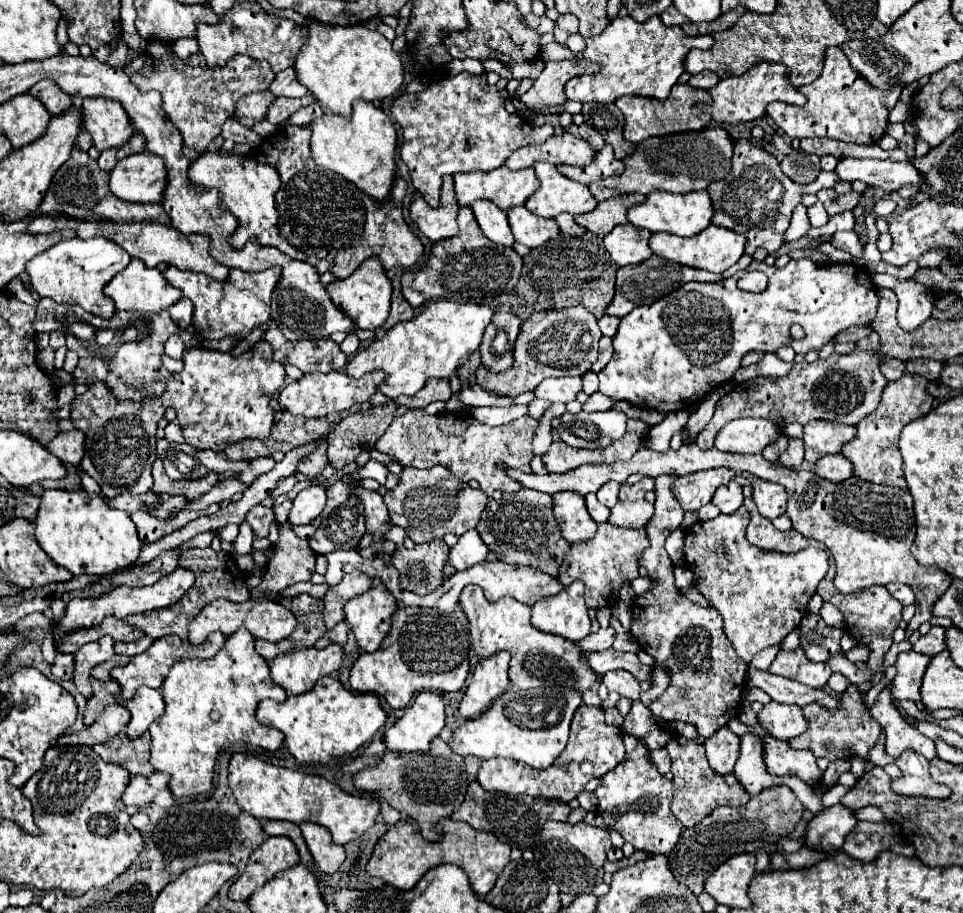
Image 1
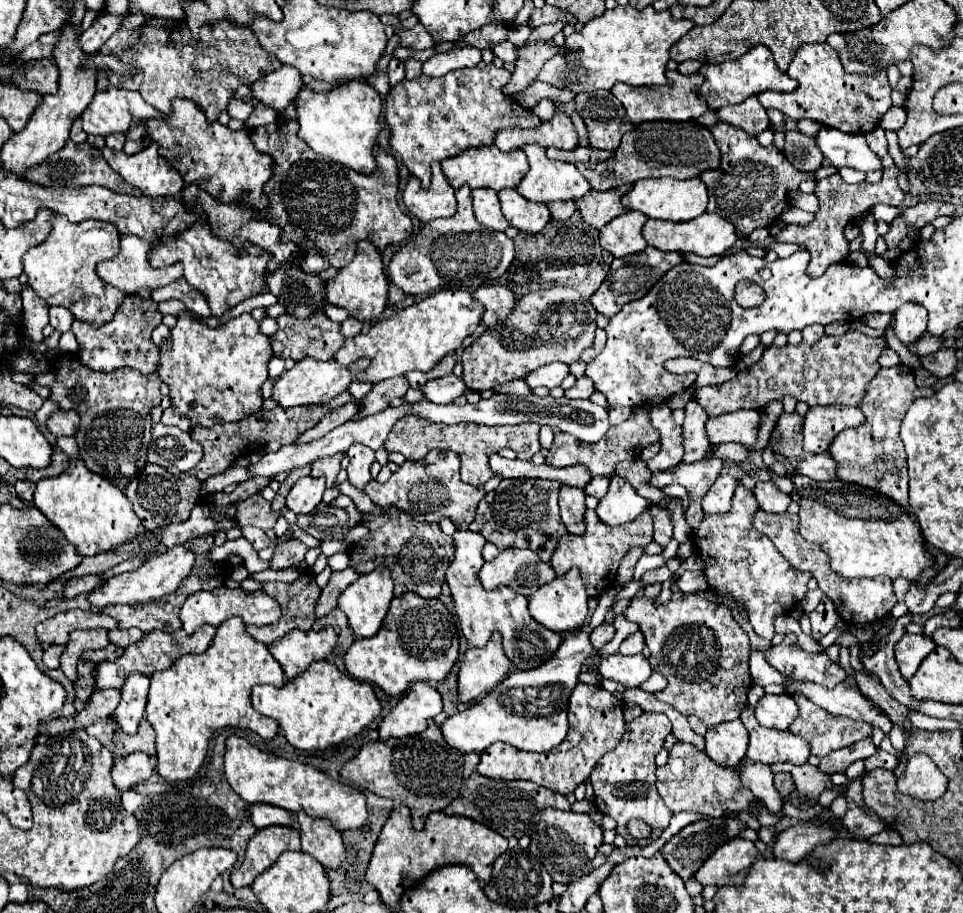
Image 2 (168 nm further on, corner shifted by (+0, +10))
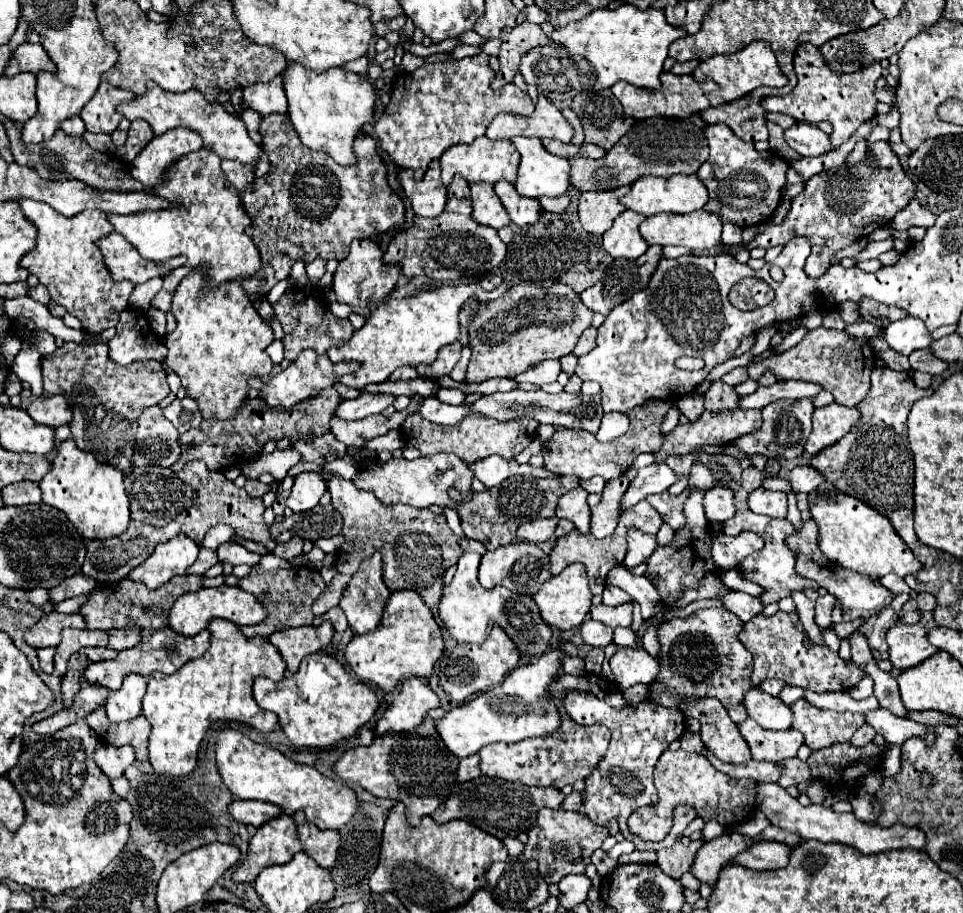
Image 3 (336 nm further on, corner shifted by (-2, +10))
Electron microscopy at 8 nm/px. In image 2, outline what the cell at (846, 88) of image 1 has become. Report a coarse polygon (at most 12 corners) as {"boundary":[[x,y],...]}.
{"boundary":[[828,42],[804,44],[790,94],[764,108],[866,134],[892,106],[886,70],[846,74]]}

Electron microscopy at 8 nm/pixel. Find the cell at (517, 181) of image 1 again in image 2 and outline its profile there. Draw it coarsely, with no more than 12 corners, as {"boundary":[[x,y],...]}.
{"boundary":[[496,146],[442,160],[458,190],[516,188],[528,172],[522,150]]}

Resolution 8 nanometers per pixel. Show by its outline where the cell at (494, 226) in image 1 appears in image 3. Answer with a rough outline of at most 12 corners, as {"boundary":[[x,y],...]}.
{"boundary":[[490,182],[470,184],[472,220],[496,230],[510,224]]}

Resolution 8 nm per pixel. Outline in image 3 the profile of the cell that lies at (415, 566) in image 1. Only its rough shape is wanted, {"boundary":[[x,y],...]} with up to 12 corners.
{"boundary":[[332,476],[344,542],[334,568],[352,576],[382,554],[390,592],[432,608],[462,548],[444,514],[384,506]]}

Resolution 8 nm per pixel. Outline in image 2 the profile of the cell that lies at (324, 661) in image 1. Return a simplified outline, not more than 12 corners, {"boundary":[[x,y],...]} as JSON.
{"boundary":[[292,630],[270,644],[286,678],[332,654],[338,634]]}

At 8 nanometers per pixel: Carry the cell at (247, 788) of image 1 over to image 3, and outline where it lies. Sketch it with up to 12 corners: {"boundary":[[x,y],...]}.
{"boundary":[[222,730],[216,766],[238,800],[304,810],[338,830],[352,788],[238,730]]}

